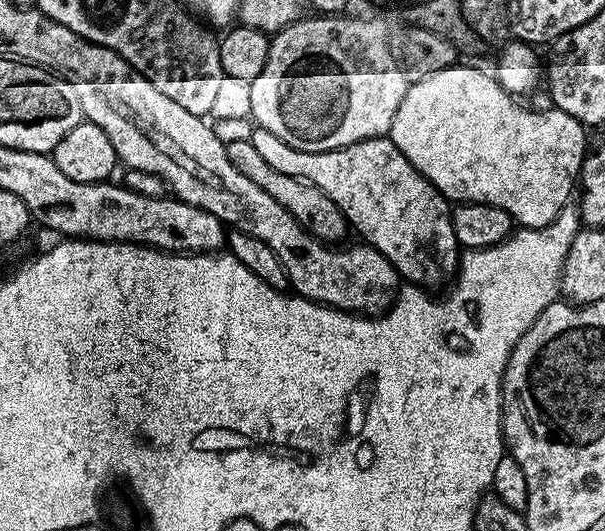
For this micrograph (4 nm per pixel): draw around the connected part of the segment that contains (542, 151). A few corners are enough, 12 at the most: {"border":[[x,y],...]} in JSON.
{"border":[[459,63],[411,82],[389,139],[451,203],[543,229],[587,126]]}

